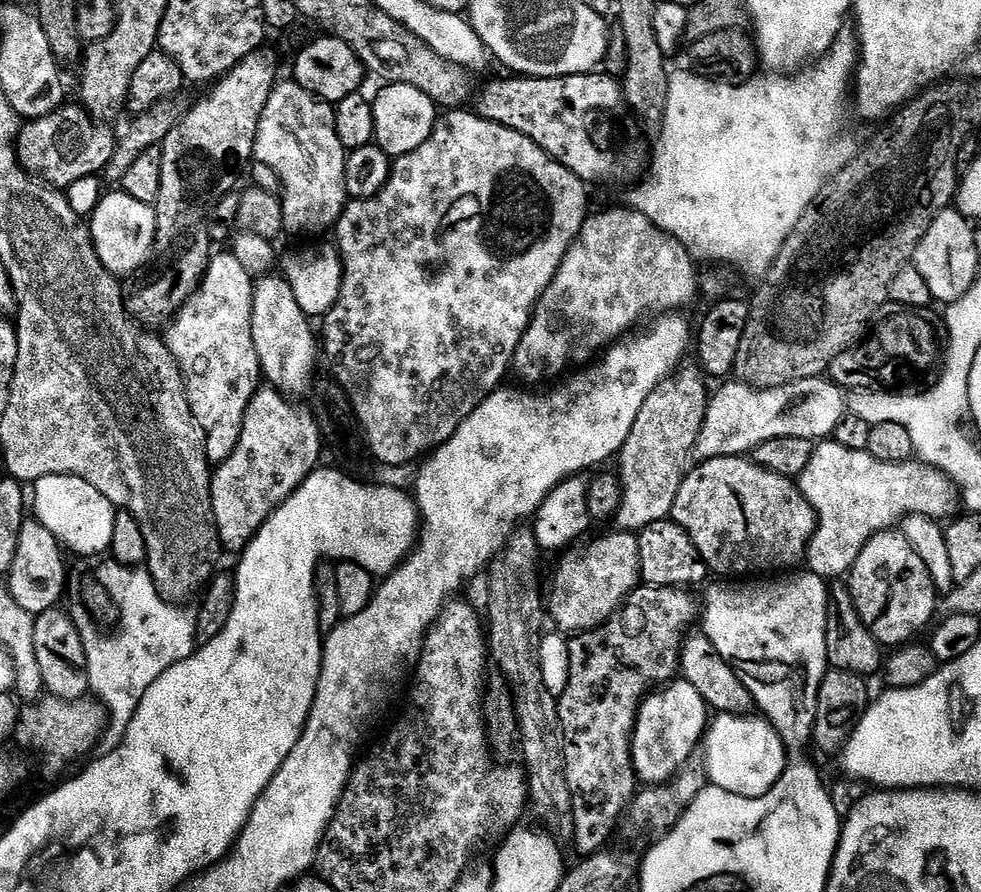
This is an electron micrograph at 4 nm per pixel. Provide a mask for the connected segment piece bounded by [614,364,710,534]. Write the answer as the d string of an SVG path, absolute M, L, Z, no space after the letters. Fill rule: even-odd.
M694 364L685 366L652 389L618 454L623 500L614 522L619 531L634 534L671 515L674 499L688 472L688 456L690 458L695 451L710 399L703 371Z

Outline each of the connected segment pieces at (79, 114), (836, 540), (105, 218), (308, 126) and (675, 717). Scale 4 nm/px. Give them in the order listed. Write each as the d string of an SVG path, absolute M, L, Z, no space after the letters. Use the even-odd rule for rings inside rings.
M63 106L44 117L29 119L23 125L15 141L16 156L21 168L33 178L39 178L45 185L57 190L67 190L72 183L87 176L103 173L114 158L118 143L117 133L112 133L107 123L97 122L83 107Z
M820 442L815 445L812 457L805 470L798 476L800 493L810 502L816 511L816 533L808 544L806 553L807 571L825 578L844 578L851 573L852 563L862 554L862 546L871 536L889 531L910 515L924 515L941 518L958 500L957 489L945 473L921 462L892 463L887 458L879 460L860 448L847 448L847 443Z
M123 190L110 194L108 192L101 197L90 216L90 221L89 234L98 259L105 267L130 268L134 266L138 268L147 257L148 259L151 257L159 233L153 205L138 202L136 198Z
M289 82L277 83L265 109L261 112L257 130L255 159L270 166L280 176L282 185L282 217L284 224L292 232L324 232L331 229L343 214L349 203L348 187L344 181L348 152L338 138L336 113L333 105L308 92L302 85Z
M678 678L649 693L640 705L632 738L633 767L641 783L661 785L679 773L697 747L710 722L710 708L692 684ZM709 714L709 716L708 716Z

